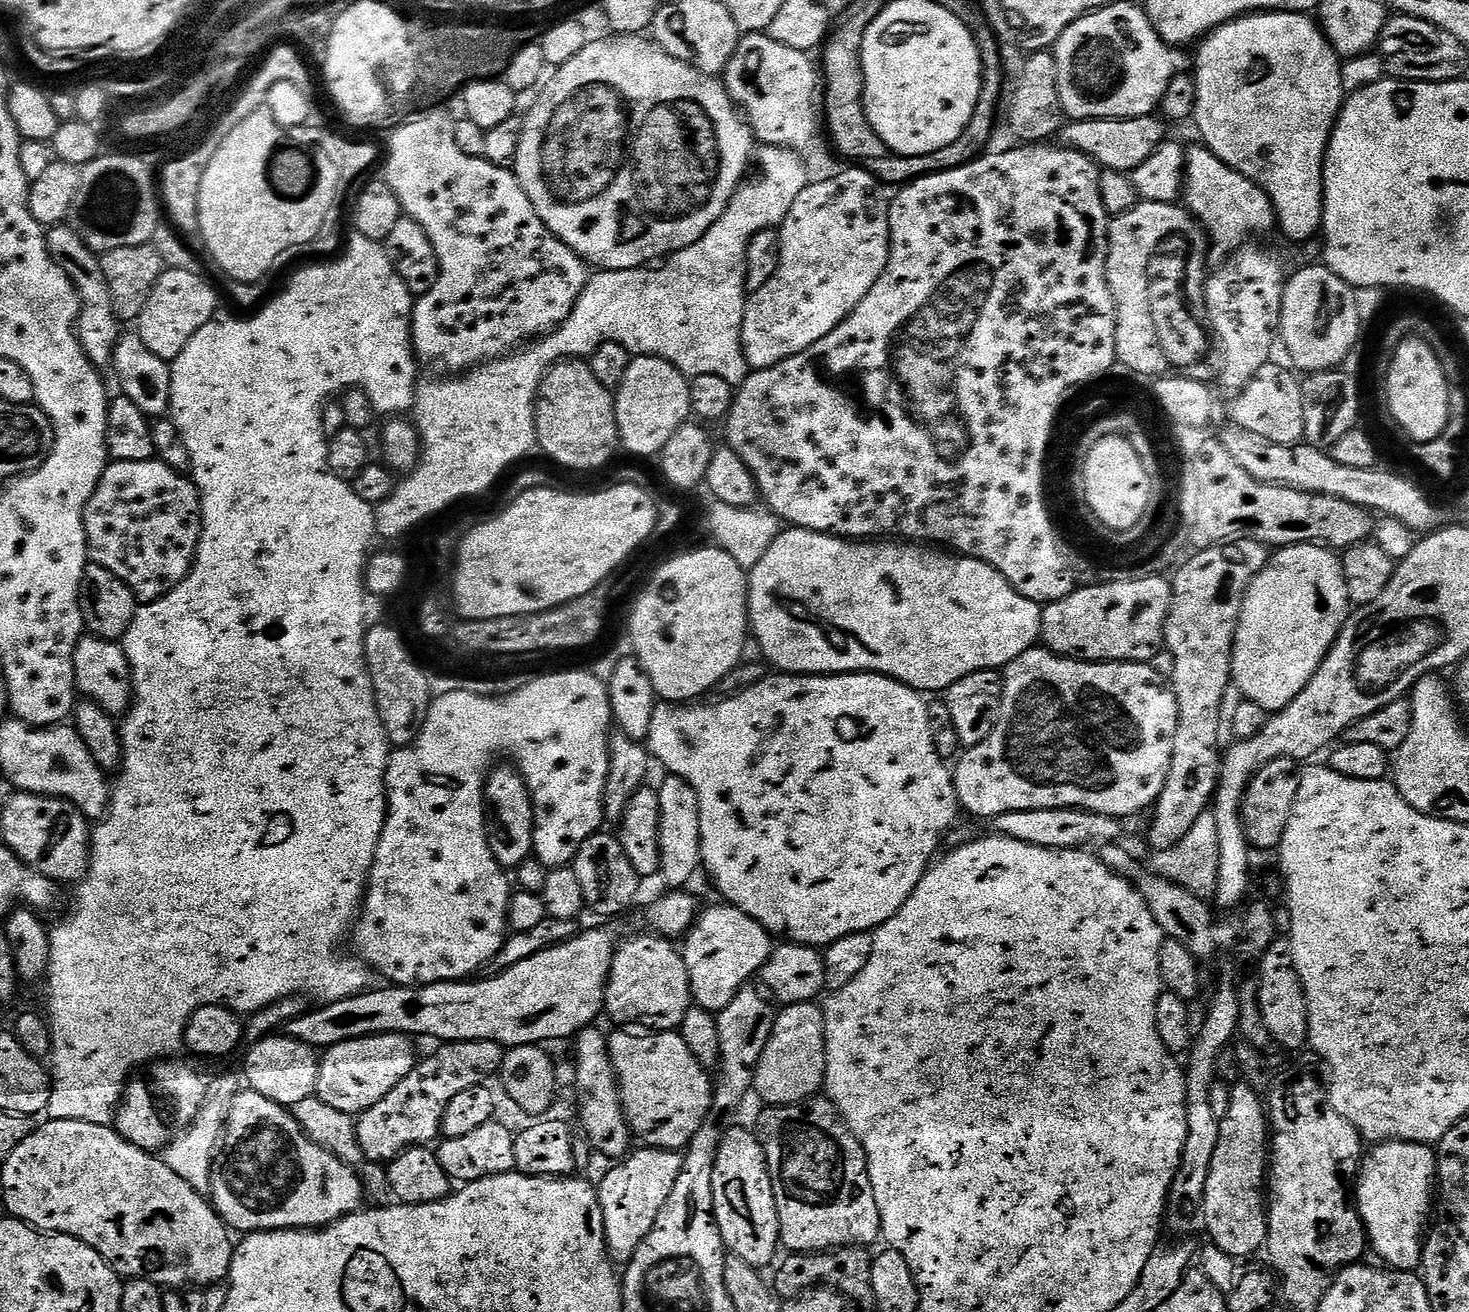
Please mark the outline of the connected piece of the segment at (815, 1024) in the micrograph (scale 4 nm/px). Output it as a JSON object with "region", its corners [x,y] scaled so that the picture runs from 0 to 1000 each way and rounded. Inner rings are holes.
{"region":[[[551,764],[549,765],[538,765],[532,768],[528,772],[528,778],[527,779],[527,785],[524,794],[521,794],[521,800],[519,800],[519,806],[516,806],[516,813],[515,813],[515,825],[513,827],[514,835],[517,835],[521,842],[533,843],[534,841],[545,841],[547,838],[552,838],[560,830],[561,819],[562,819],[562,791],[561,790],[561,770],[558,764]]]}

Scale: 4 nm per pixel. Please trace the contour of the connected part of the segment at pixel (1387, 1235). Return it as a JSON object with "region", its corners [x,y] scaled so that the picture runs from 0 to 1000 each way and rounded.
{"region":[[[944,869],[929,880],[922,903],[922,917],[926,921],[933,954],[937,954],[944,966],[951,970],[964,970],[967,966],[978,902],[978,880],[973,873]]]}

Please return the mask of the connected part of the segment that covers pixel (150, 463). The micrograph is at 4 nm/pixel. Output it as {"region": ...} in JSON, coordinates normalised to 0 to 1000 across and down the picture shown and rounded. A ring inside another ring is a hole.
{"region":[[[108,349],[97,351],[97,352],[76,351],[74,357],[69,361],[61,383],[57,387],[57,403],[59,404],[60,417],[62,418],[62,429],[75,434],[75,438],[78,438],[83,444],[86,444],[86,447],[88,447],[88,450],[93,454],[93,458],[95,459],[103,459],[116,453],[116,450],[120,448],[128,440],[129,436],[131,435],[131,428],[133,426],[133,418],[136,415],[136,405],[138,402],[139,397],[136,393],[135,372],[126,361],[119,360],[118,357],[111,354]]]}

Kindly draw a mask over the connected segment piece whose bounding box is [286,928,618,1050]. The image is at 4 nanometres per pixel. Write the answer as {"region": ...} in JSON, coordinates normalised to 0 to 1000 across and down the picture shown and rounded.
{"region":[[[403,707],[401,710],[395,709],[390,716],[369,724],[364,727],[364,730],[358,730],[358,733],[353,733],[353,736],[347,736],[347,739],[329,745],[325,750],[304,747],[285,752],[254,752],[227,765],[213,768],[197,779],[195,789],[216,800],[223,800],[230,794],[255,788],[274,788],[280,791],[292,790],[296,794],[333,793],[346,799],[352,799],[356,796],[370,796],[373,794],[370,793],[384,793],[386,790],[387,792],[397,784],[403,782],[406,774],[412,771],[411,755],[414,752],[414,743],[420,722],[421,716],[408,707]]]}

